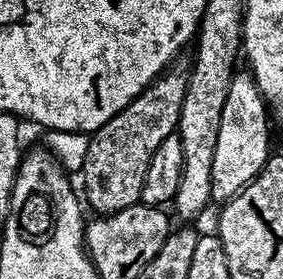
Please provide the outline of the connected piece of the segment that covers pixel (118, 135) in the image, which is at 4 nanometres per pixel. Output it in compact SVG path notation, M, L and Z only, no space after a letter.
M174 60L172 66L166 69L160 77L154 79L134 101L127 103L127 107L123 107L123 111L119 111L111 119L107 119L107 123L103 123L103 127L99 127L91 134L83 168L83 176L85 175L85 193L83 189L83 197L88 208L90 205L94 209L92 211L94 214L104 215L115 211L123 211L127 207L140 202L143 179L147 179L147 167L151 163L151 155L155 155L159 143L163 143L163 139L167 139L167 135L177 131L191 68L188 60L181 60Z

